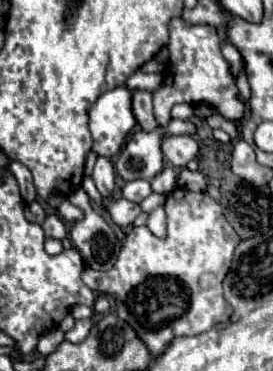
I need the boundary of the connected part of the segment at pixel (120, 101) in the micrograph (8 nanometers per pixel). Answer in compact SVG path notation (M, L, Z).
M125 86L109 90L97 98L89 110L89 128L93 134L93 152L117 156L125 136L135 126L131 114L131 92Z

